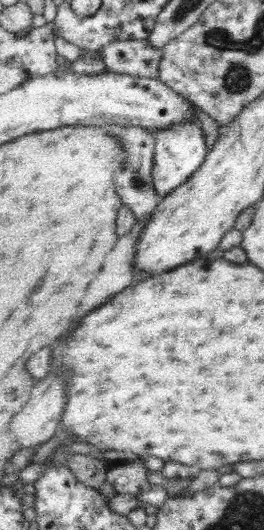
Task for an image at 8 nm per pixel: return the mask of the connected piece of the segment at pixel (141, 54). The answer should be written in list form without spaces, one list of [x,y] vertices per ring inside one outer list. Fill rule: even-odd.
[[[148,39],[112,42],[99,52],[112,73],[159,79],[164,51],[154,47]]]

